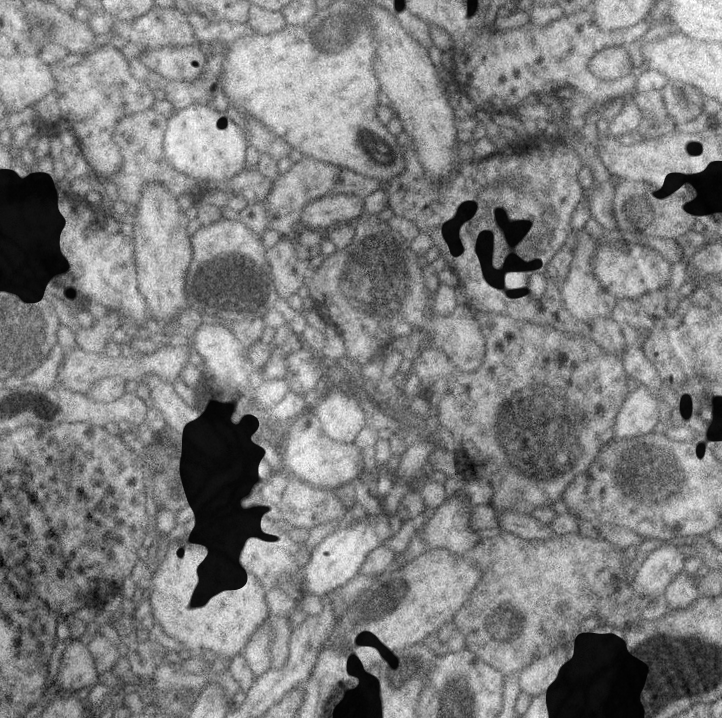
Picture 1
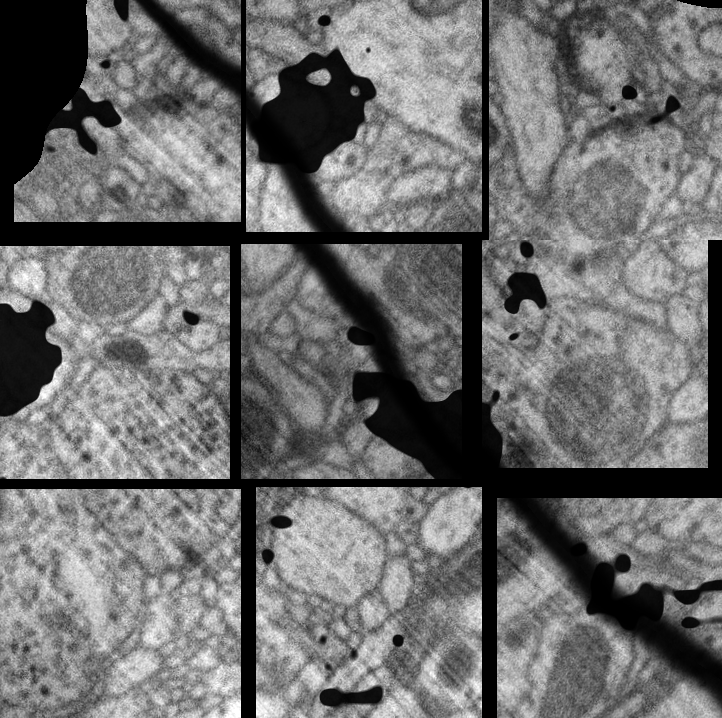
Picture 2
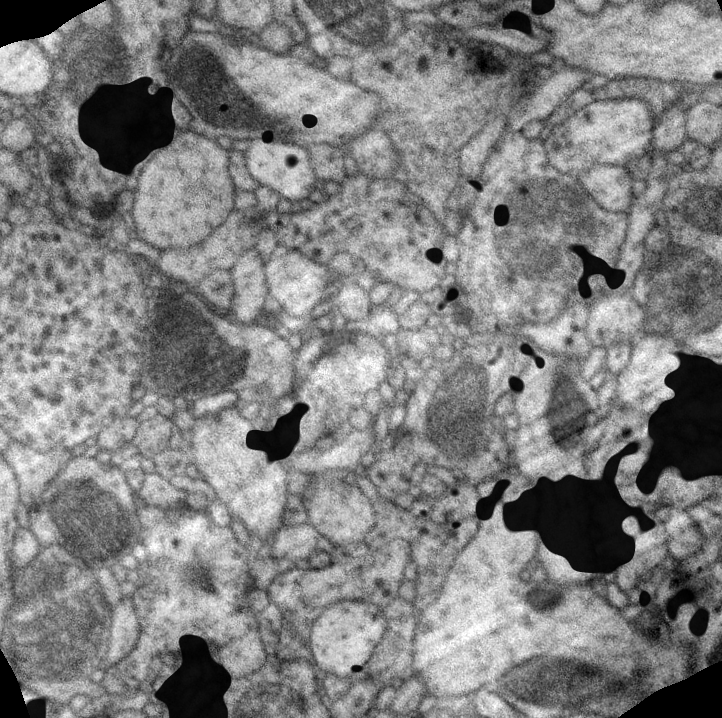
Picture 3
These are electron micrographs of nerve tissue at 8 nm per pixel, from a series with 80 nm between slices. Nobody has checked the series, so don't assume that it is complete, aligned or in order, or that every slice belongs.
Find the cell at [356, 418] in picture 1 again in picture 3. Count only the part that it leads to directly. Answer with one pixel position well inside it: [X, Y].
[354, 302]

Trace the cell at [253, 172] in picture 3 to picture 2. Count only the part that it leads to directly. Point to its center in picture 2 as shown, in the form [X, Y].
[451, 523]

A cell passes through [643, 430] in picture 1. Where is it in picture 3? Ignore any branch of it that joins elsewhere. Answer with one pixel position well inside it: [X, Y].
[612, 186]

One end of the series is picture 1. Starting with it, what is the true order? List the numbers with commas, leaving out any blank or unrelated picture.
1, 2, 3

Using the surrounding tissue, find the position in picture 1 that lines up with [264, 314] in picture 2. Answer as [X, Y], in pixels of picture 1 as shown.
[173, 367]

